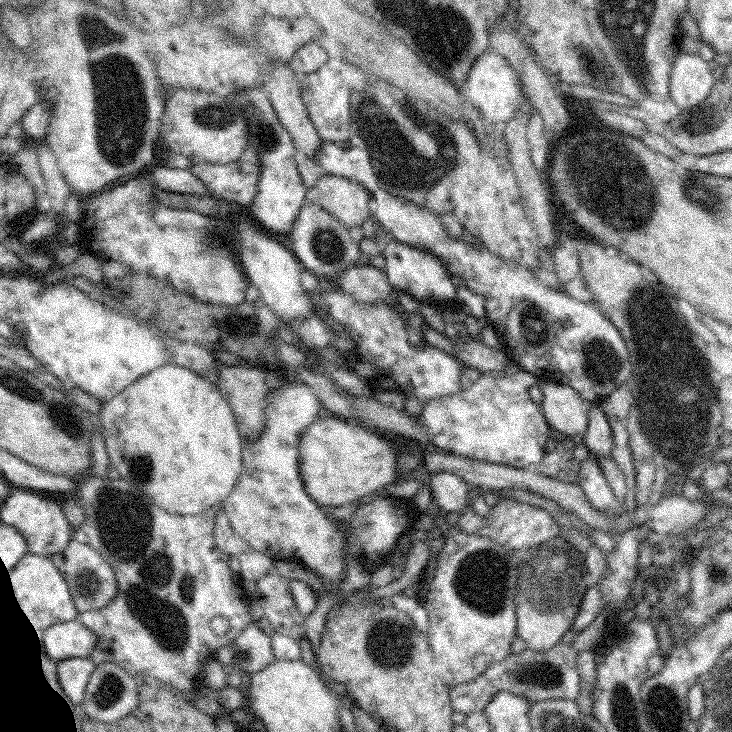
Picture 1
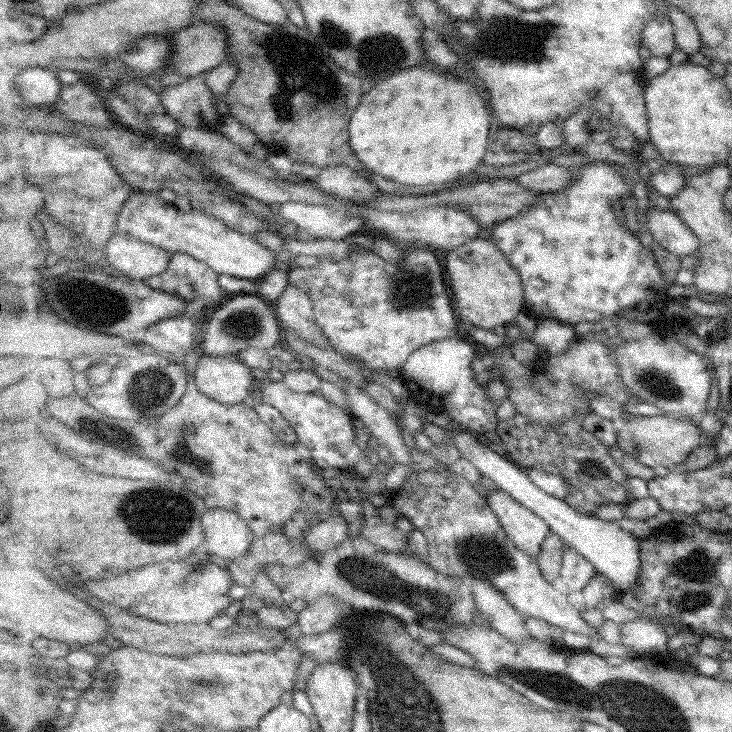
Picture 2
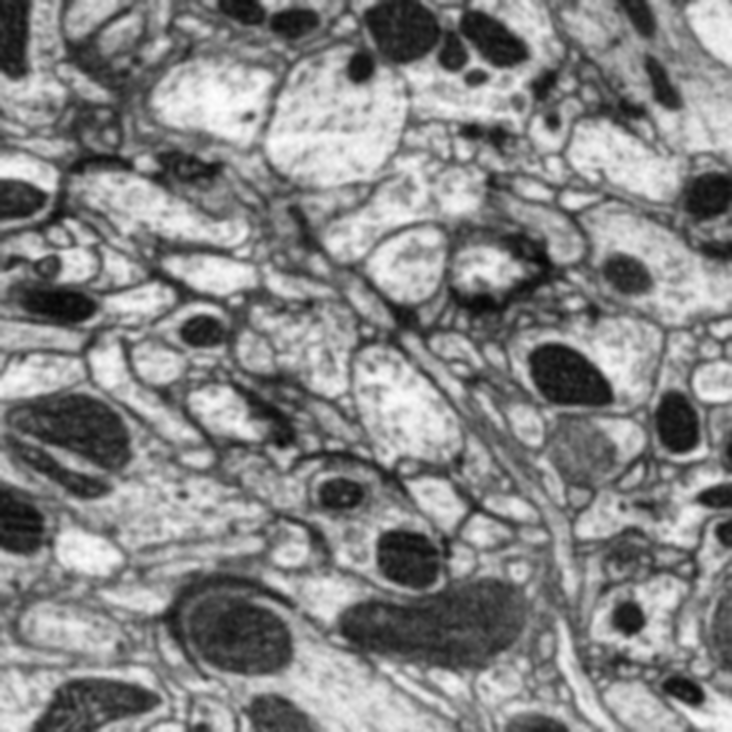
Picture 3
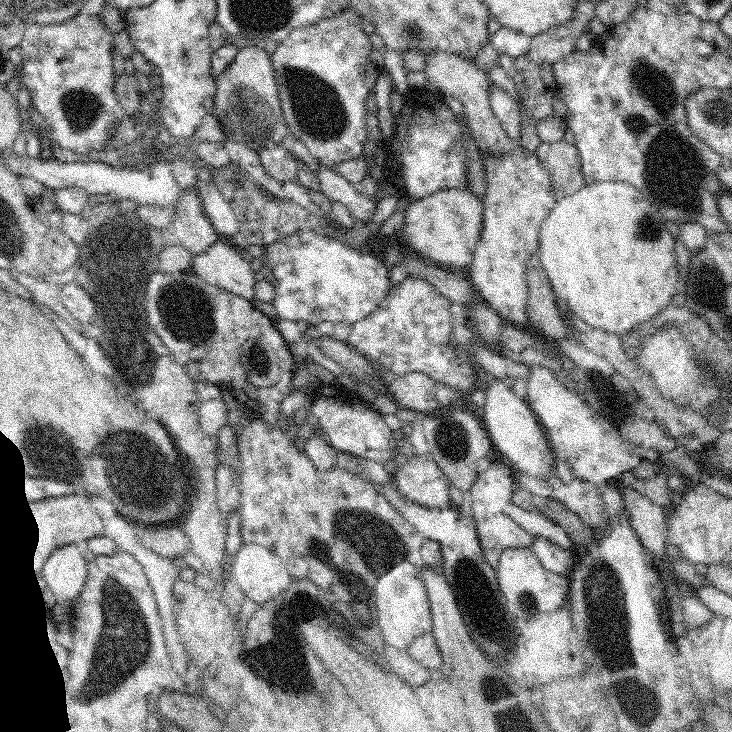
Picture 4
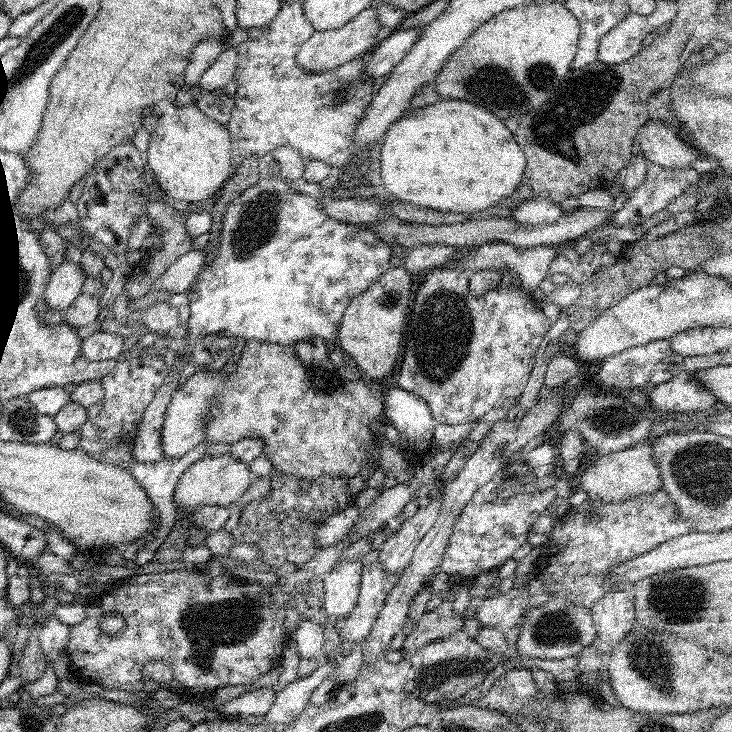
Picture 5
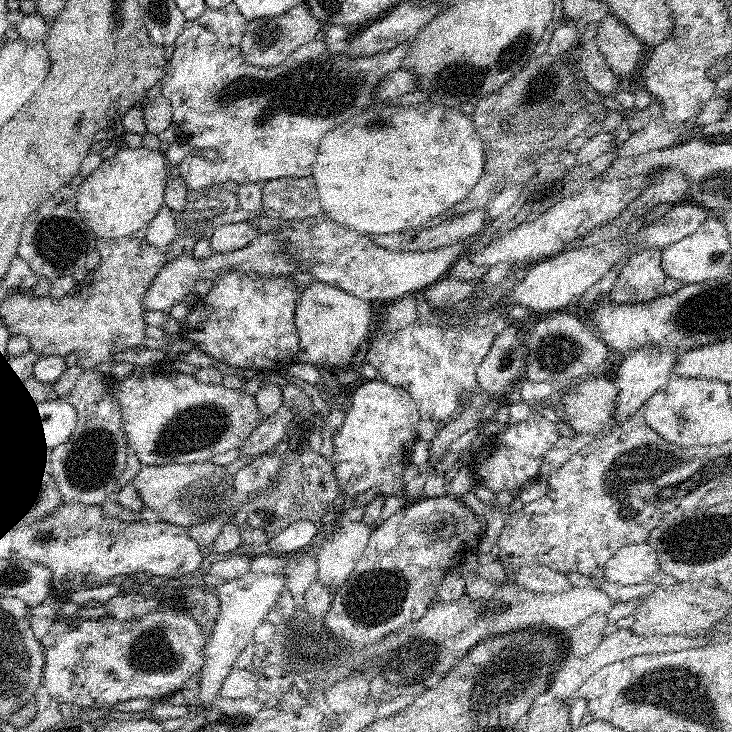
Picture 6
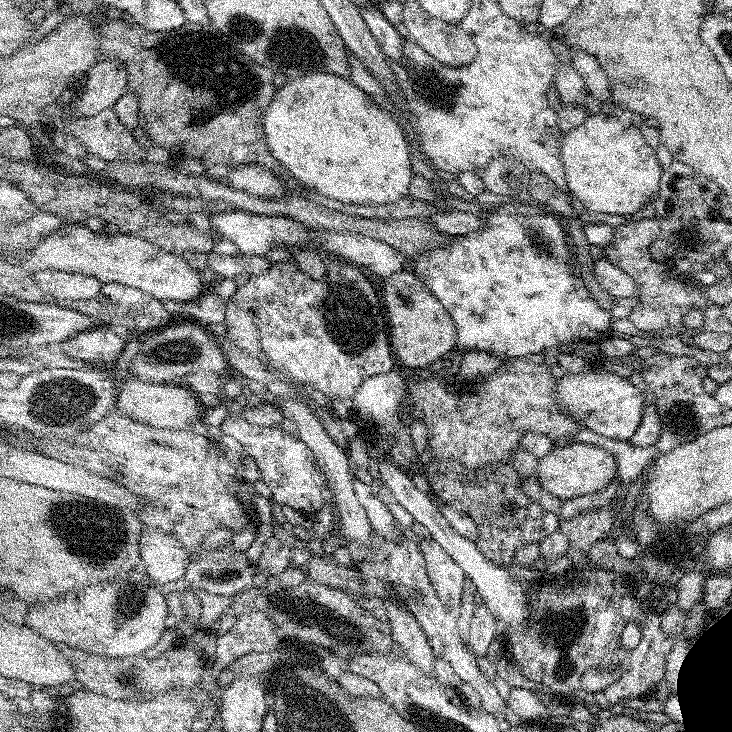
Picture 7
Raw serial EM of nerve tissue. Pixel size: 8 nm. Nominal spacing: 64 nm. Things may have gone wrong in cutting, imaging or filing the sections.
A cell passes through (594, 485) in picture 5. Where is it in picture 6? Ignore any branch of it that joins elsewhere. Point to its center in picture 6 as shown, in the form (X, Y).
(589, 407)

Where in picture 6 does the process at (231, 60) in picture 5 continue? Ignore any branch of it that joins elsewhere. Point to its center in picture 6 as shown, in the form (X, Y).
(155, 114)

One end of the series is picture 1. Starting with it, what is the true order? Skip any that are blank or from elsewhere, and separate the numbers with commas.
1, 3, 4, 6, 2, 7, 5

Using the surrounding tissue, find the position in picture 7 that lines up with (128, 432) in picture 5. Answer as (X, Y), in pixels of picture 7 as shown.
(674, 413)

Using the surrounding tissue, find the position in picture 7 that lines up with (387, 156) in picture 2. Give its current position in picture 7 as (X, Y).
(306, 161)

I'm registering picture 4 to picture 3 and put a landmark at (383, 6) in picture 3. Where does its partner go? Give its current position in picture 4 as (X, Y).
(703, 192)

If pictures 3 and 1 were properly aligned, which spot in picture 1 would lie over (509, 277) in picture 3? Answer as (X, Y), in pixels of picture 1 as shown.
(387, 544)

